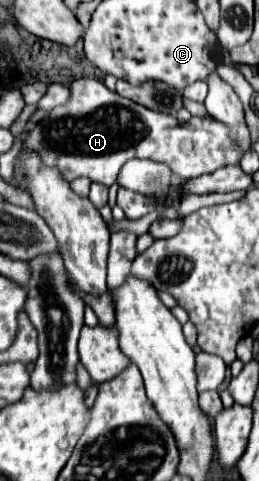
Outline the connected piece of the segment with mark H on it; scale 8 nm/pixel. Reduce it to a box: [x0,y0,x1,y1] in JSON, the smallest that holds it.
[23,78,241,186]

